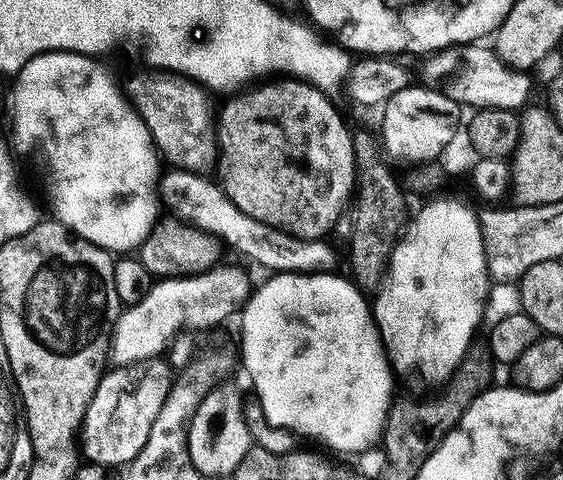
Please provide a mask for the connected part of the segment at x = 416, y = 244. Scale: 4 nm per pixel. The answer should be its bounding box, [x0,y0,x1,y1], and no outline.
[372,198,492,382]

